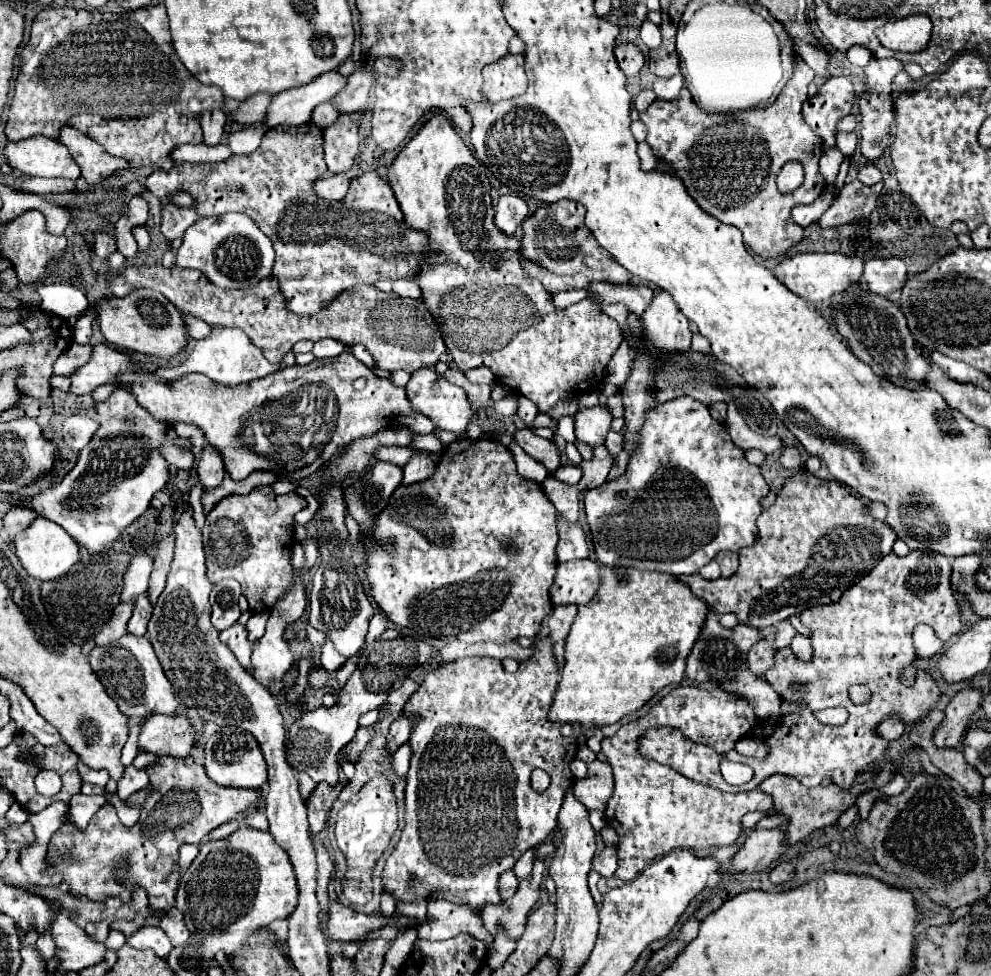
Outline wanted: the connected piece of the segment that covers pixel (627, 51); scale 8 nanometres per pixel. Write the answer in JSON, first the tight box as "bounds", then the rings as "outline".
{"bounds":[615,43,645,77],"outline":[[[621,43],[615,47],[615,57],[619,63],[619,69],[627,75],[627,77],[635,77],[639,73],[639,69],[645,63],[643,53],[633,45],[633,43]]]}

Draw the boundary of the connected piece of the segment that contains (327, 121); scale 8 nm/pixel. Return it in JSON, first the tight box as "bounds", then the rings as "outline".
{"bounds":[311,103,339,131],"outline":[[[321,103],[315,107],[313,111],[313,117],[311,117],[311,123],[313,125],[319,125],[321,131],[325,131],[331,123],[335,123],[339,117],[339,111],[331,105],[331,103]]]}

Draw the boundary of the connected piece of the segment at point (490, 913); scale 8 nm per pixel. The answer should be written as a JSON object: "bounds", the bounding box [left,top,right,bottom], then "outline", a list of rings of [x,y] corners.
{"bounds":[481,859,545,941],"outline":[[[535,859],[533,879],[529,883],[523,881],[511,899],[501,901],[499,905],[485,905],[485,909],[481,911],[481,919],[483,919],[485,929],[493,937],[499,933],[499,927],[507,931],[509,939],[517,941],[523,935],[527,913],[533,909],[533,905],[539,899],[539,883],[541,883],[543,871],[545,871],[545,861]]]}

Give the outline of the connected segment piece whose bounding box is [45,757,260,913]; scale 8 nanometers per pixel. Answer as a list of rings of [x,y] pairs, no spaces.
[[[159,757],[157,763],[151,765],[149,785],[125,801],[129,807],[141,811],[139,821],[133,827],[125,827],[111,803],[105,803],[85,829],[65,821],[49,841],[45,875],[61,875],[71,895],[91,901],[119,897],[123,903],[131,903],[135,887],[143,887],[153,913],[171,913],[181,877],[177,865],[179,845],[201,843],[215,827],[231,819],[241,819],[249,807],[257,807],[259,796],[259,790],[221,787],[213,783],[193,757]]]

